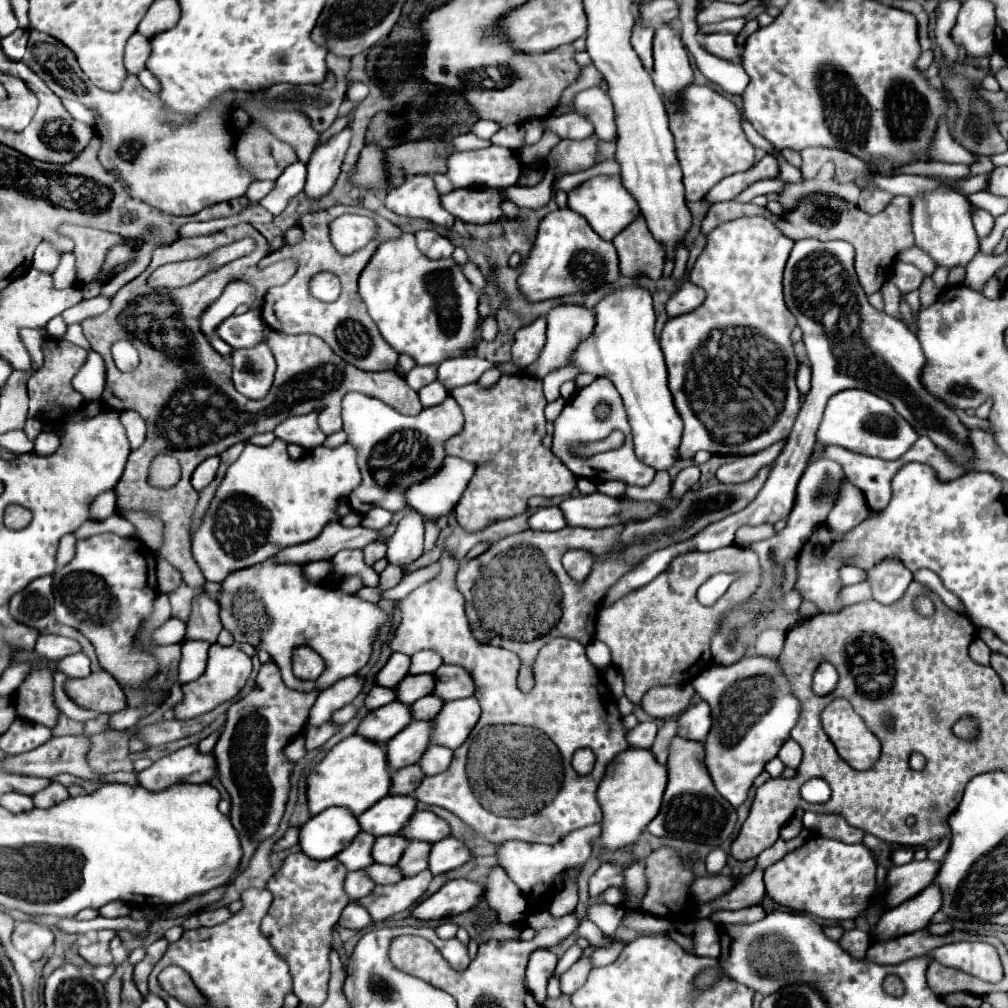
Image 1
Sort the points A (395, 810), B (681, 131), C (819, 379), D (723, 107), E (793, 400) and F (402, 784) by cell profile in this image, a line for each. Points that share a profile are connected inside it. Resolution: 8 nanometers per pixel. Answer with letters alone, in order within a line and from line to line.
A
B D
C
E
F

